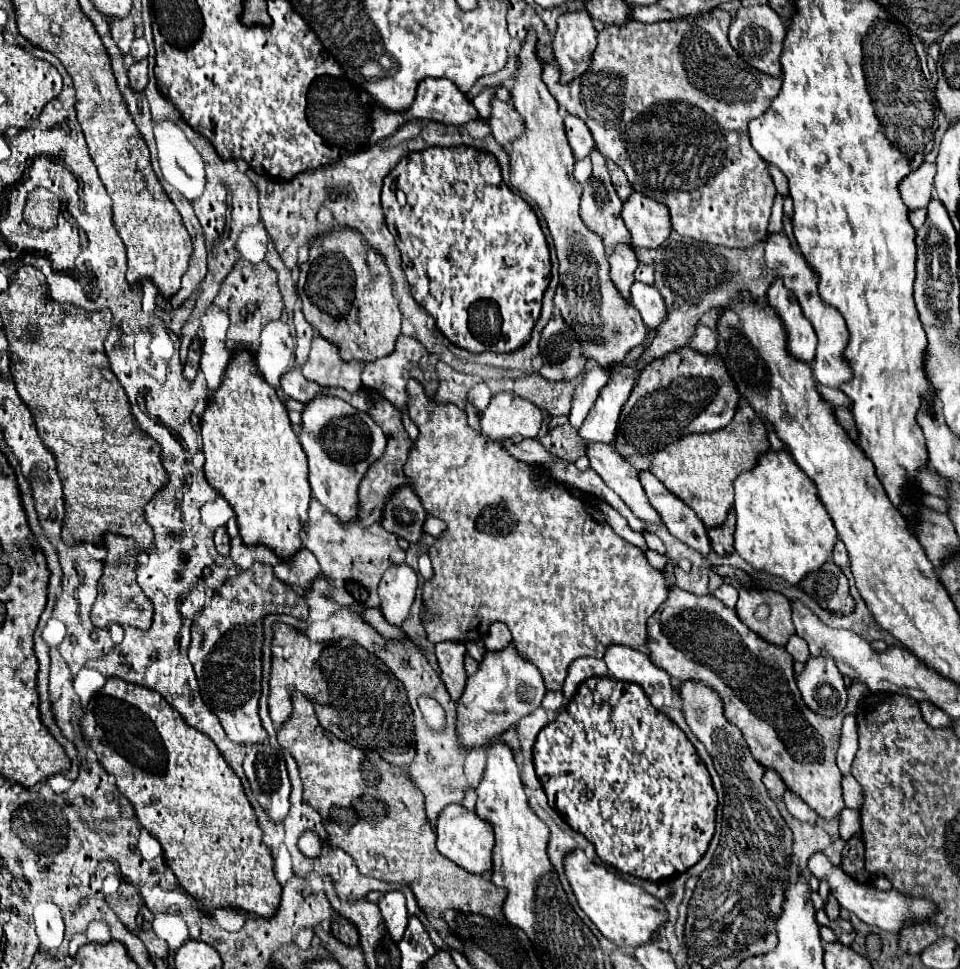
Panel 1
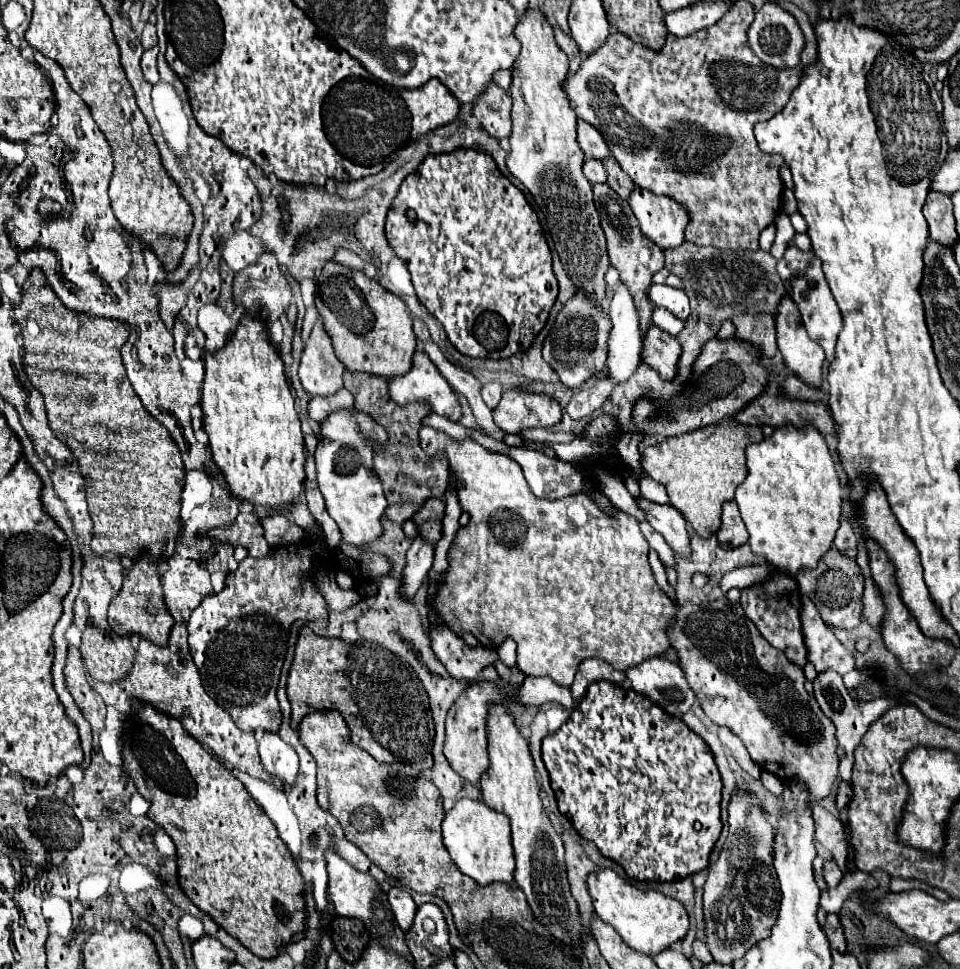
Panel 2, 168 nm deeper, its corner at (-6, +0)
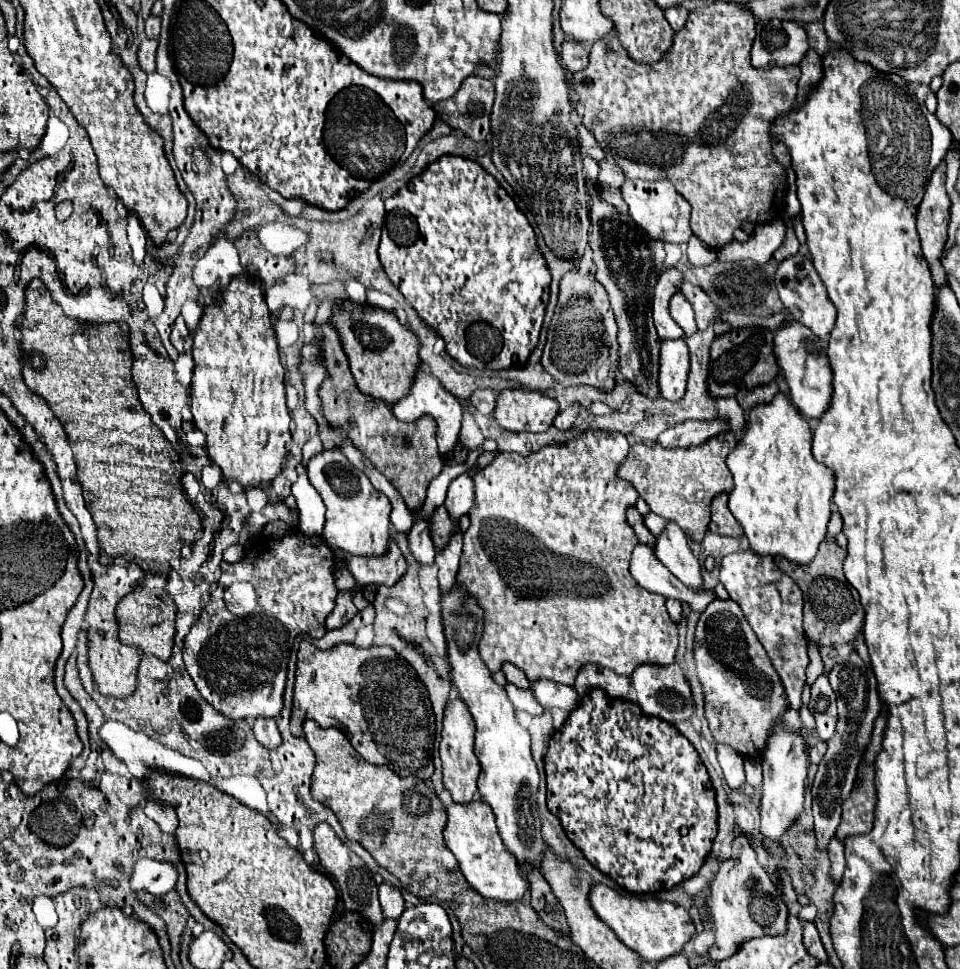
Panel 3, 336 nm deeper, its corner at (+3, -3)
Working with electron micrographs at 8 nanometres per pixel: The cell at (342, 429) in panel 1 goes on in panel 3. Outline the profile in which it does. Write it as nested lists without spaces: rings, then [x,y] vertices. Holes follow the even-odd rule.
[[[322,451],[320,455],[314,455],[308,461],[308,479],[326,505],[324,539],[332,549],[340,547],[358,557],[380,557],[388,551],[390,501],[372,487],[364,473],[358,475],[340,451]]]

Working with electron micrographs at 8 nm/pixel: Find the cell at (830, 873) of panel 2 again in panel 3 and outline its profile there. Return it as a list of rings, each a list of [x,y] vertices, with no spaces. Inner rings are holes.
[[[856,651],[850,653],[850,657],[844,663],[838,663],[832,667],[828,673],[832,691],[836,693],[838,699],[838,723],[836,723],[836,735],[826,741],[828,751],[824,759],[818,763],[816,779],[812,783],[812,815],[814,815],[814,825],[816,825],[816,837],[818,837],[818,847],[824,849],[828,847],[832,835],[836,833],[836,827],[840,823],[840,805],[842,801],[852,793],[854,779],[858,775],[858,765],[862,761],[862,751],[870,743],[874,721],[882,711],[882,703],[876,691],[876,677],[874,671],[860,659]]]

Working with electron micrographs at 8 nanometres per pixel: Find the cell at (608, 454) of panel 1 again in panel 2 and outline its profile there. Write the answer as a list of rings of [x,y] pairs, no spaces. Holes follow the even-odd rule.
[[[643,496],[635,498],[635,502],[645,512],[647,522],[665,538],[665,542],[671,546],[671,550],[675,550],[681,556],[691,554],[687,522],[681,516],[681,512],[677,512],[677,508],[655,504]]]

